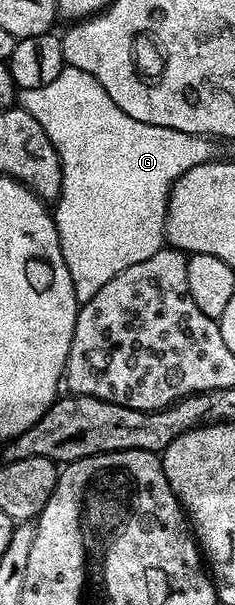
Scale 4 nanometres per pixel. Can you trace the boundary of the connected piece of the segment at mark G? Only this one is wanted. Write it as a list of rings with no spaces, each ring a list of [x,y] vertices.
[[[63,66],[61,73],[50,84],[40,85],[40,89],[21,89],[17,92],[16,99],[25,111],[32,113],[32,117],[40,121],[40,129],[48,133],[48,141],[52,141],[60,157],[62,191],[53,204],[52,214],[56,233],[60,237],[60,253],[64,253],[64,265],[68,265],[68,277],[72,277],[72,289],[79,304],[86,303],[92,297],[96,297],[96,293],[100,293],[100,289],[104,289],[104,285],[108,285],[108,281],[112,281],[116,273],[124,273],[124,269],[132,269],[132,265],[140,265],[140,261],[148,261],[148,257],[162,250],[166,238],[166,206],[170,200],[170,188],[178,179],[186,176],[188,169],[201,163],[209,163],[215,158],[215,140],[205,135],[180,133],[180,129],[170,129],[164,125],[144,125],[144,121],[136,121],[136,117],[124,113],[124,109],[120,109],[120,105],[116,105],[116,101],[112,101],[112,97],[104,93],[104,85],[100,85],[100,81],[92,77],[92,73],[84,73],[82,67]]]

